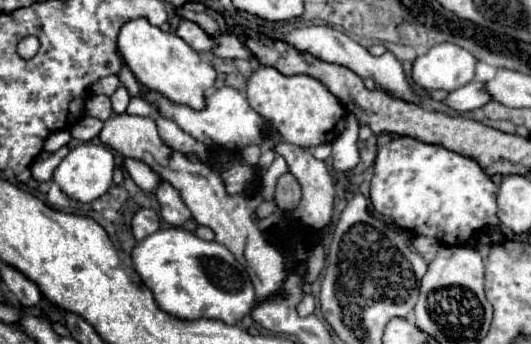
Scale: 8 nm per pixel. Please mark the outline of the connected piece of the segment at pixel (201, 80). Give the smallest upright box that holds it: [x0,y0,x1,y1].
[118,18,216,110]

